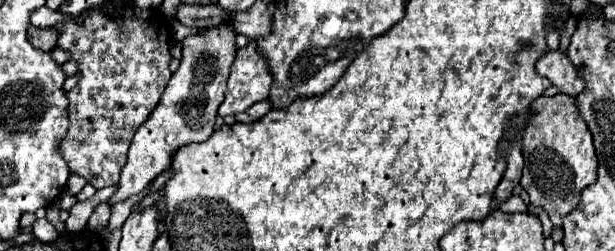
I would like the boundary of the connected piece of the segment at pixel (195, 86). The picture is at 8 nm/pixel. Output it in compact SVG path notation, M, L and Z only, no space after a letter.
M221 22L217 26L207 28L203 34L193 34L181 40L181 64L177 72L171 76L151 116L137 128L129 148L127 164L121 170L117 192L107 200L109 206L115 206L117 202L123 202L143 192L155 176L167 170L167 166L171 164L171 156L177 148L189 142L205 142L213 134L215 116L227 88L229 68L237 56L235 38L237 32L233 24Z

